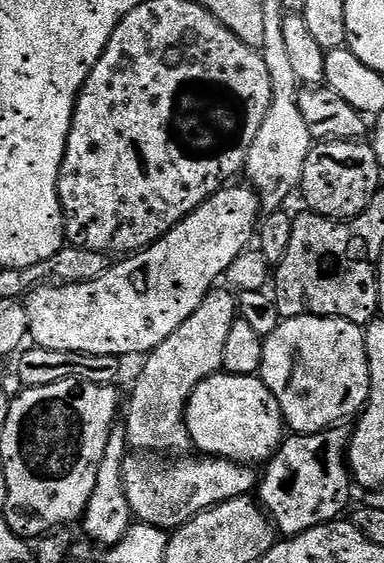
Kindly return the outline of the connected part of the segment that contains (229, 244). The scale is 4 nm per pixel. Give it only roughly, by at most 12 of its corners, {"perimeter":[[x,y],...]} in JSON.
{"perimeter":[[228,185],[85,284],[26,295],[30,341],[146,356],[261,222]]}

